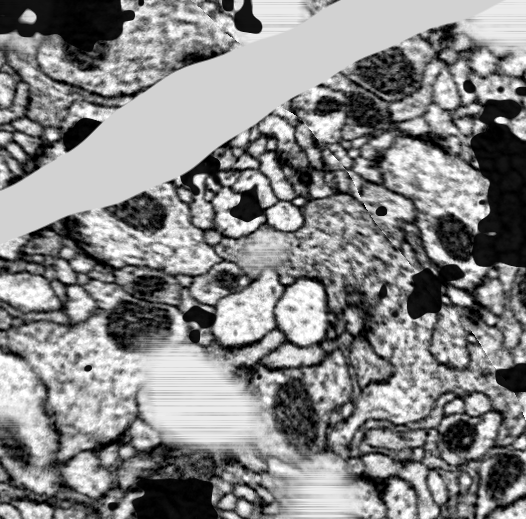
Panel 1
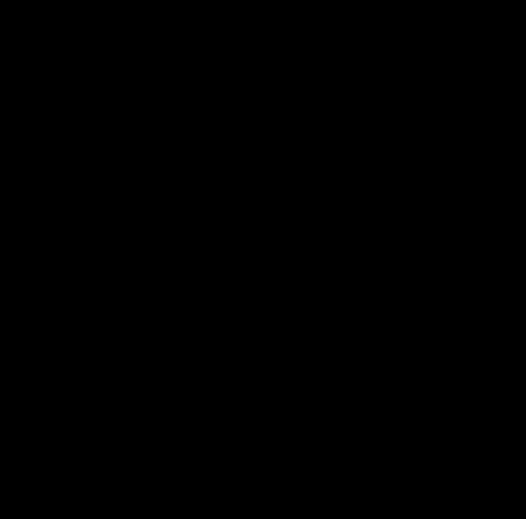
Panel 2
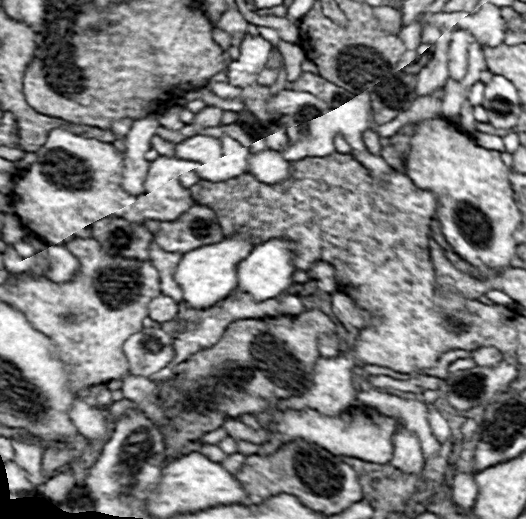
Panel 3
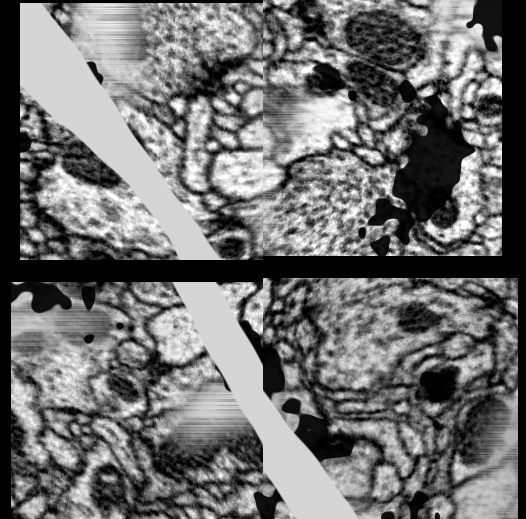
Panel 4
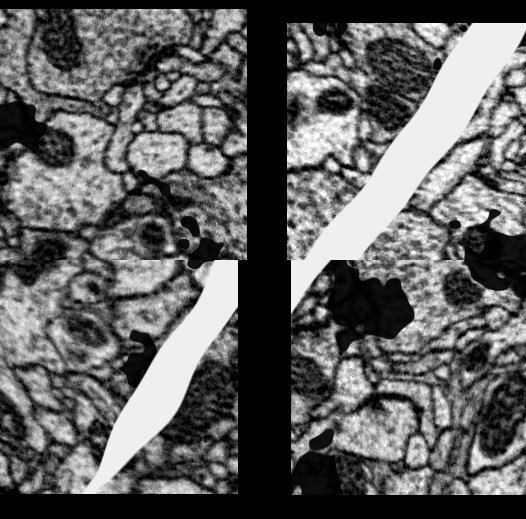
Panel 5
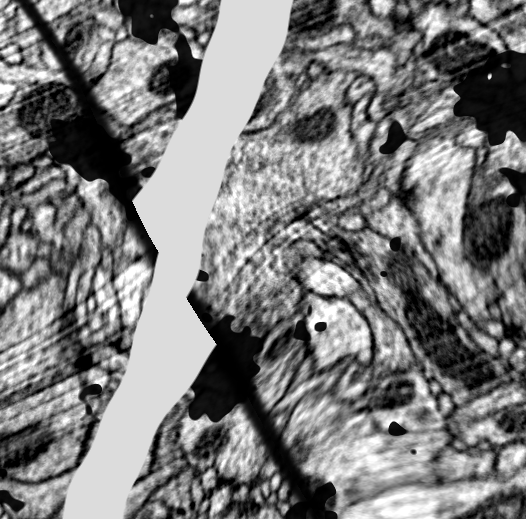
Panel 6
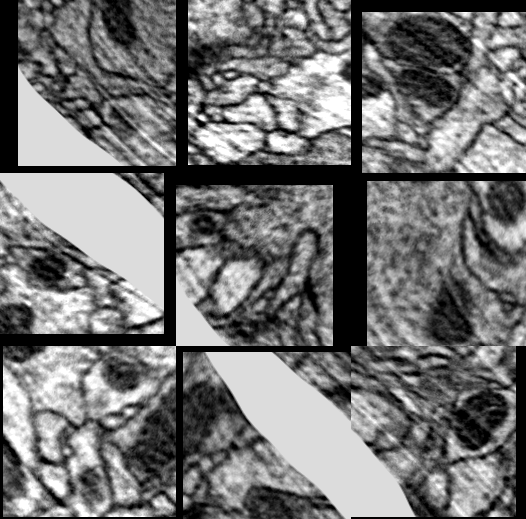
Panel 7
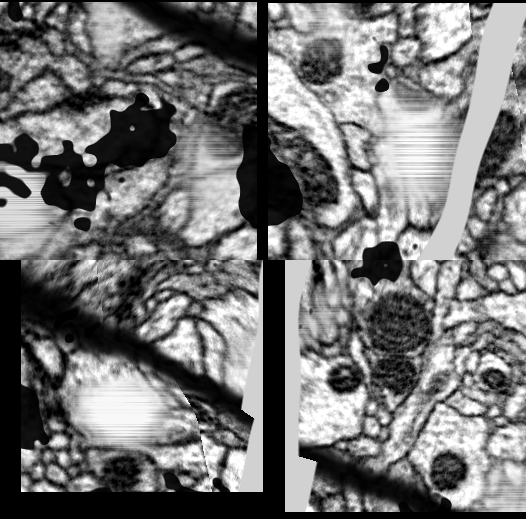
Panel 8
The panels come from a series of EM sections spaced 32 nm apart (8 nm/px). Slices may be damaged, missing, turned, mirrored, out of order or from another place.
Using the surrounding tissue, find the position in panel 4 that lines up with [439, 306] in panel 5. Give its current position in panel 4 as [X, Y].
[385, 337]

